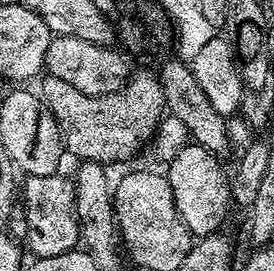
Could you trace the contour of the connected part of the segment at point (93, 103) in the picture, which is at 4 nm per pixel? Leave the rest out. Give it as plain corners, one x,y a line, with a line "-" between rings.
141,69
137,73
136,70
119,91
109,93
106,97
83,95
83,91
75,91
75,87
71,87
71,83
63,83
63,79
52,75
42,76
40,81
39,96
50,109
51,115
57,120
58,127
61,128
64,148
70,154
73,152
81,161
110,163
109,161
125,161
128,157
135,156
144,145
146,148
147,142
157,132
158,125
167,113
164,89
158,74
153,71
148,73
147,70

